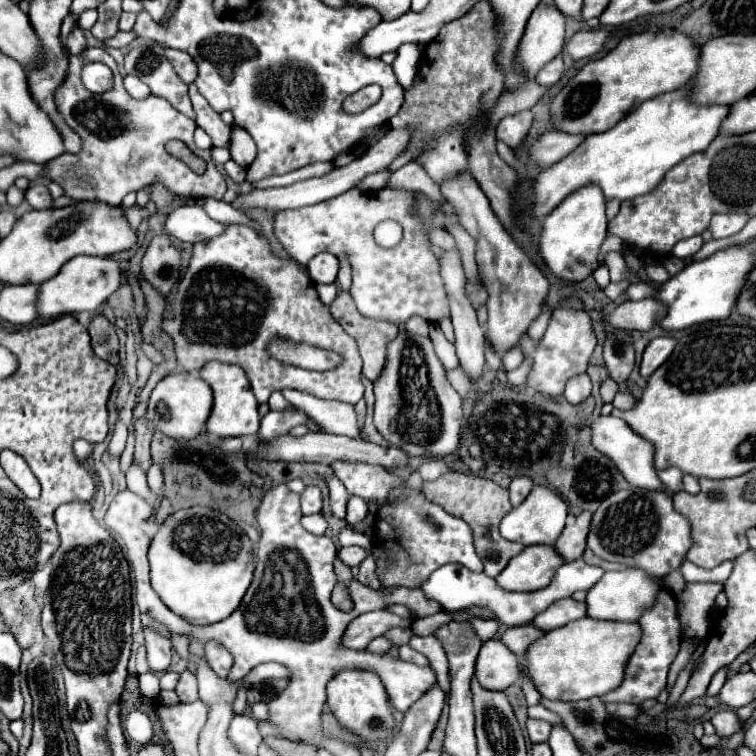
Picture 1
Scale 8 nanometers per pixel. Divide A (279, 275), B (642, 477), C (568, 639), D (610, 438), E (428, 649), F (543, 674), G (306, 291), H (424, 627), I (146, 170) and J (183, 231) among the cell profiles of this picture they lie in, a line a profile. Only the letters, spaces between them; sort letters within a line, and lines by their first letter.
A G
B D
C F
E
H
I
J

